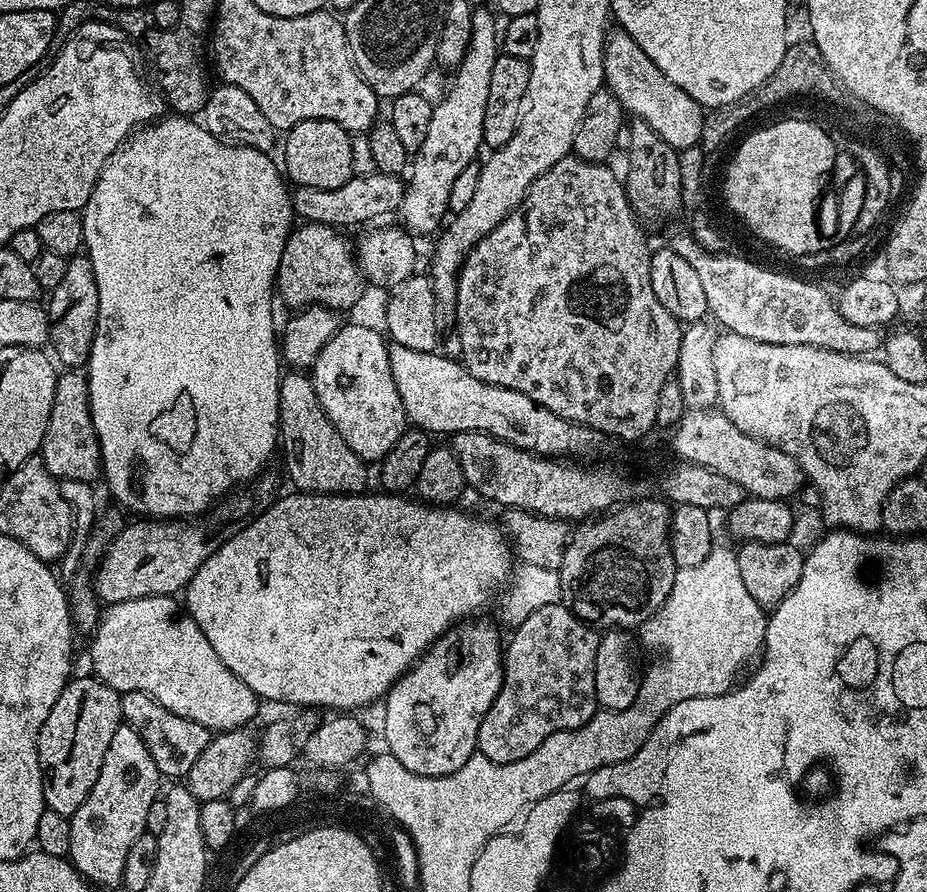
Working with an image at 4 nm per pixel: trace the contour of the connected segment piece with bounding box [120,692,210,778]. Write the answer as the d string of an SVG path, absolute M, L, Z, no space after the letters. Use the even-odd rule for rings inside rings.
M145 692L120 693L120 719L135 730L142 742L146 742L146 750L150 750L150 758L154 758L154 766L158 766L160 775L164 778L187 777L190 766L198 762L210 739L210 730L206 726L190 722L190 718L182 718L182 714L166 710L166 706Z

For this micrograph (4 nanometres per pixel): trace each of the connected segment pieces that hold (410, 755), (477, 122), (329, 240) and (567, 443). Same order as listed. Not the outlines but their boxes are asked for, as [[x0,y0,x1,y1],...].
[[383,618,504,774],[398,6,502,234],[275,223,366,310],[389,343,601,458]]

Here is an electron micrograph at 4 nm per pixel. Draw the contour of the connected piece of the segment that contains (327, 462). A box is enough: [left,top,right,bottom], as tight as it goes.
[276,370,369,496]

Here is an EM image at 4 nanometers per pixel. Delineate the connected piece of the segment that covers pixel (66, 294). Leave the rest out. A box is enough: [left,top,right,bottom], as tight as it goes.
[46,254,98,369]

